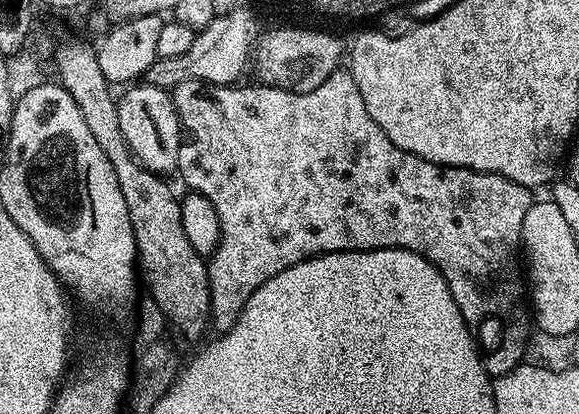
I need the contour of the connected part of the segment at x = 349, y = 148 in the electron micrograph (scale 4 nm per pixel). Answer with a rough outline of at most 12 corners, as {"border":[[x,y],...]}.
{"border":[[351,72],[183,81],[211,328],[321,253],[409,249],[495,379],[534,330],[497,173],[402,151]]}

